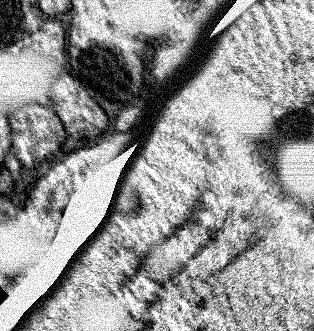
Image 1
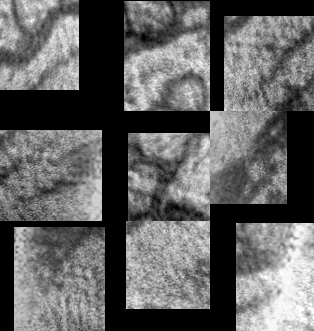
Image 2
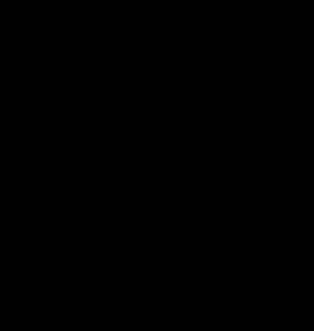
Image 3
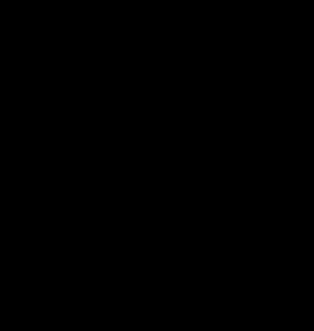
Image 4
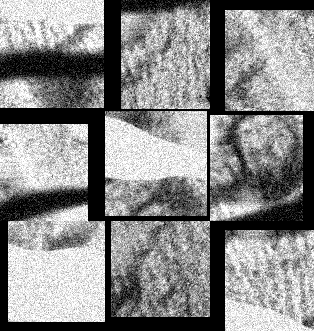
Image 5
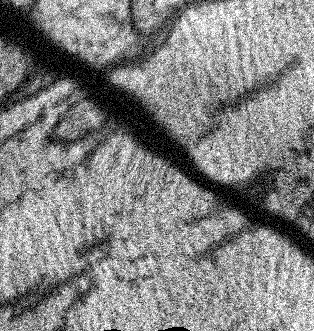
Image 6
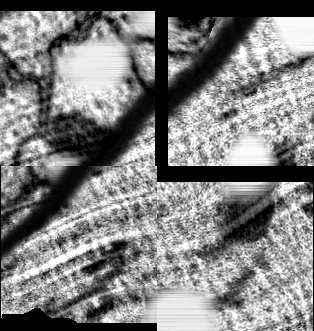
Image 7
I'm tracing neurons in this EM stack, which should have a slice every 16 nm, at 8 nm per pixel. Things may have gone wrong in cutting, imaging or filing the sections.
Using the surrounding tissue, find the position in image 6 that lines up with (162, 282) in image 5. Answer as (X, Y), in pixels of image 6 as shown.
(132, 247)

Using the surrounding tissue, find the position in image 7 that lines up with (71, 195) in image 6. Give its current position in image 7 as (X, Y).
(71, 219)

